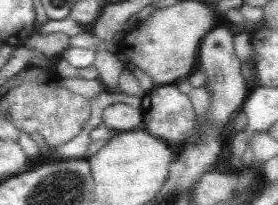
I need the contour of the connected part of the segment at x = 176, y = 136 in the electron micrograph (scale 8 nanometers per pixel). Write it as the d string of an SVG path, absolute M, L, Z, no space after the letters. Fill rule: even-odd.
M175 83L156 85L149 92L141 96L139 113L142 115L143 128L164 141L175 142L176 144L189 144L197 136L198 116L196 115L193 103L189 95L179 91Z

